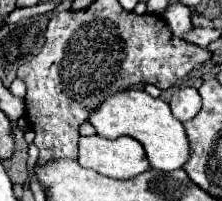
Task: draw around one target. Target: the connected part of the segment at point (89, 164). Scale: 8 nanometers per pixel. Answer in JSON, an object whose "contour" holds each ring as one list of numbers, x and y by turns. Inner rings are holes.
{"contour":[[81,137,77,161,85,169,95,169,97,173,115,179,133,179,149,169,141,143,131,137]]}

